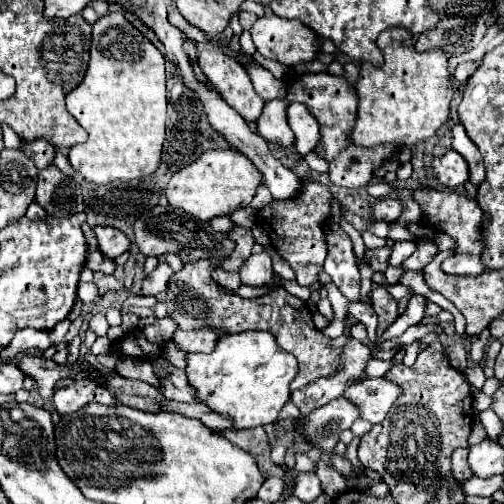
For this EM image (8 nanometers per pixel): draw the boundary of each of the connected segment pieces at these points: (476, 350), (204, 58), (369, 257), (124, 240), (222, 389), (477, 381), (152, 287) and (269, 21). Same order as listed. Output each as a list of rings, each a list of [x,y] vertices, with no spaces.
[[[486,328],[479,334],[479,338],[473,341],[471,346],[471,358],[473,362],[478,363],[485,355],[485,348],[489,344],[490,332]]]
[[[201,48],[197,64],[205,72],[209,84],[217,88],[223,100],[227,100],[245,122],[255,122],[261,116],[265,102],[257,96],[249,76],[245,76],[245,70],[237,60],[229,60],[229,56],[215,48]]]
[[[389,246],[367,250],[363,256],[363,262],[367,262],[373,272],[383,272],[389,266],[389,254],[391,254]]]
[[[95,226],[95,236],[97,236],[97,242],[99,242],[99,250],[107,256],[107,258],[117,258],[119,254],[123,254],[125,250],[129,250],[131,242],[129,238],[117,230],[117,228],[111,228],[111,226]]]
[[[241,332],[241,334],[229,334],[217,340],[215,350],[209,354],[187,354],[187,378],[189,384],[197,390],[195,396],[207,404],[217,414],[227,414],[233,420],[235,430],[243,428],[255,428],[255,426],[267,426],[277,422],[277,416],[285,402],[289,400],[289,382],[297,374],[297,358],[285,350],[281,350],[273,338],[271,332]]]
[[[479,365],[473,367],[468,367],[464,372],[467,380],[474,387],[481,389],[486,381],[486,376],[484,374],[483,368]]]
[[[159,264],[145,280],[143,280],[143,288],[141,288],[141,294],[145,296],[157,296],[161,294],[165,288],[167,288],[167,280],[171,278],[173,270],[169,264]]]
[[[263,16],[249,30],[255,48],[271,60],[293,66],[309,62],[319,50],[319,38],[313,30],[297,20],[285,20],[279,16]]]

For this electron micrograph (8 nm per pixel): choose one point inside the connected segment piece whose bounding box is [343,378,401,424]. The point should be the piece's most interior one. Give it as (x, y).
(373, 401)

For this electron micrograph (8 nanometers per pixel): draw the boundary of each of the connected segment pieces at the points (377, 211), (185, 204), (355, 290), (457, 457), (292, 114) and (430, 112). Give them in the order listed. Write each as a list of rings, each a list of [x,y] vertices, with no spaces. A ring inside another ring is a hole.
[[[381,198],[371,206],[371,216],[373,216],[373,220],[391,220],[391,222],[395,222],[399,218],[401,210],[403,210],[401,200]]]
[[[217,148],[203,152],[199,160],[175,172],[167,184],[165,196],[173,208],[181,208],[207,222],[215,216],[227,216],[237,208],[245,208],[253,200],[259,184],[261,172],[257,172],[245,154],[233,148]]]
[[[329,226],[327,246],[329,258],[325,260],[325,272],[349,300],[359,300],[359,268],[349,236],[339,226]]]
[[[467,448],[453,450],[453,454],[451,454],[451,472],[457,480],[467,480],[467,478],[473,476],[469,472],[469,466],[467,466]]]
[[[293,102],[287,108],[287,118],[289,126],[295,132],[295,148],[299,154],[309,154],[315,150],[317,140],[319,140],[319,128],[317,120],[311,116],[311,112],[303,106]]]
[[[401,28],[385,30],[377,38],[377,46],[385,56],[385,64],[375,68],[361,64],[355,92],[359,98],[357,122],[351,130],[351,140],[357,146],[397,144],[413,146],[431,138],[447,120],[449,102],[453,98],[453,86],[447,70],[445,52],[417,52],[413,48],[413,36]]]

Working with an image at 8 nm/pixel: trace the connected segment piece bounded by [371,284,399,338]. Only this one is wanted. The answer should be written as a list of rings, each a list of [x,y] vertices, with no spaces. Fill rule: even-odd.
[[[375,284],[373,292],[371,292],[371,306],[373,306],[375,314],[379,316],[377,336],[381,338],[383,330],[387,328],[387,324],[391,324],[389,320],[397,320],[397,316],[399,316],[399,302],[393,296],[389,296],[389,292],[383,286]]]

